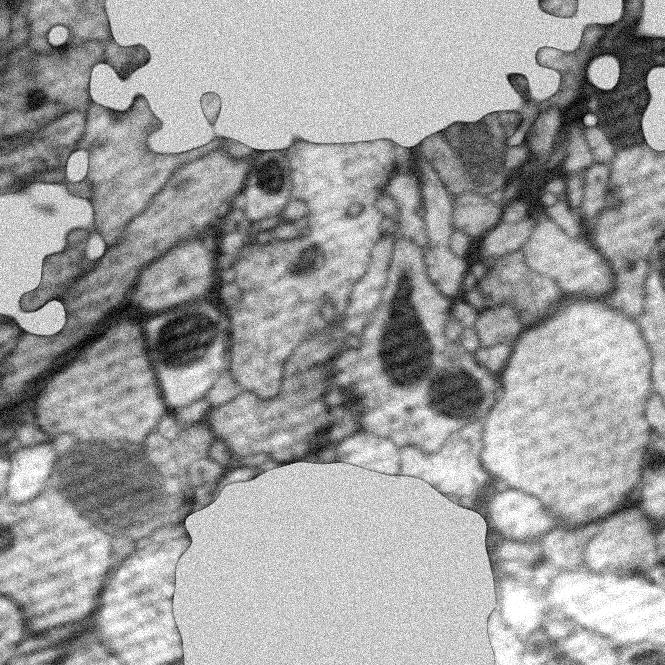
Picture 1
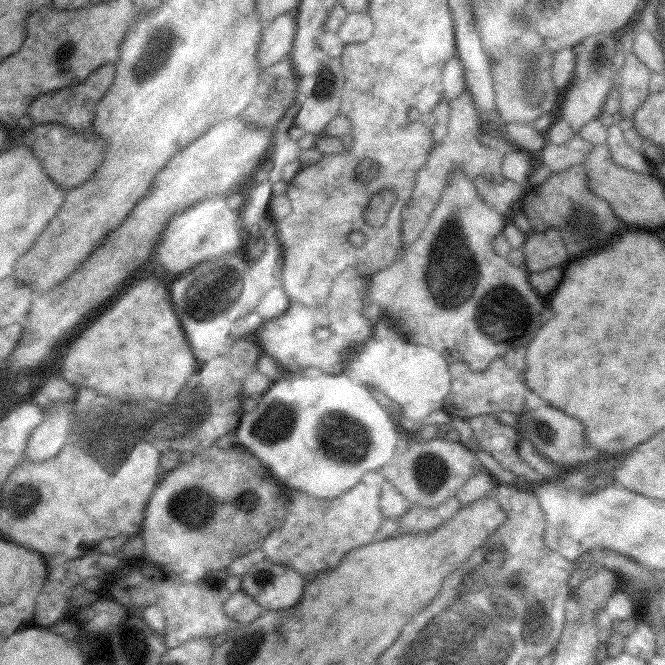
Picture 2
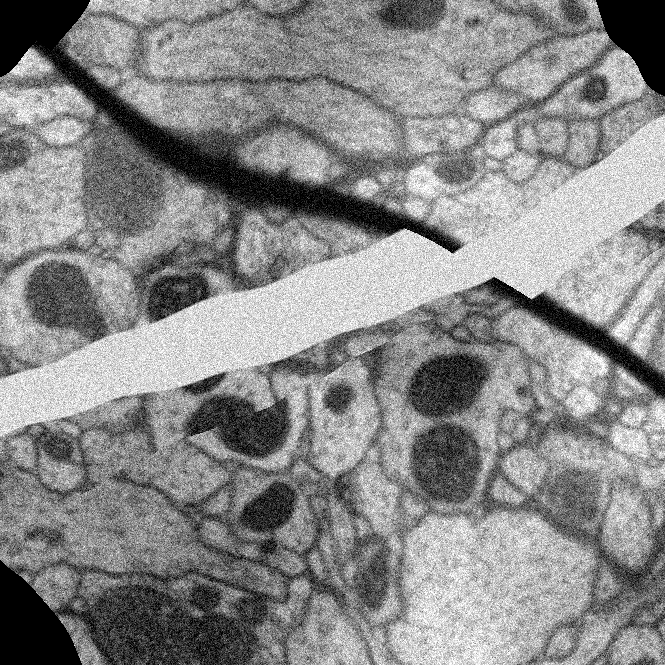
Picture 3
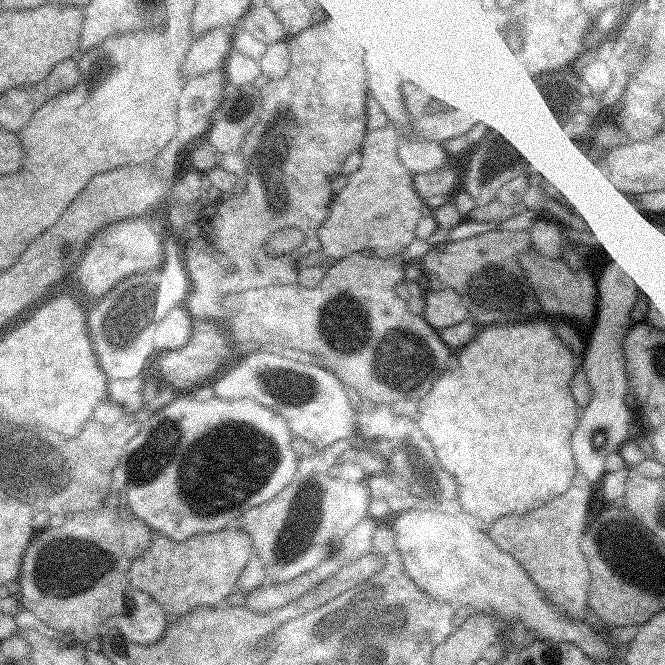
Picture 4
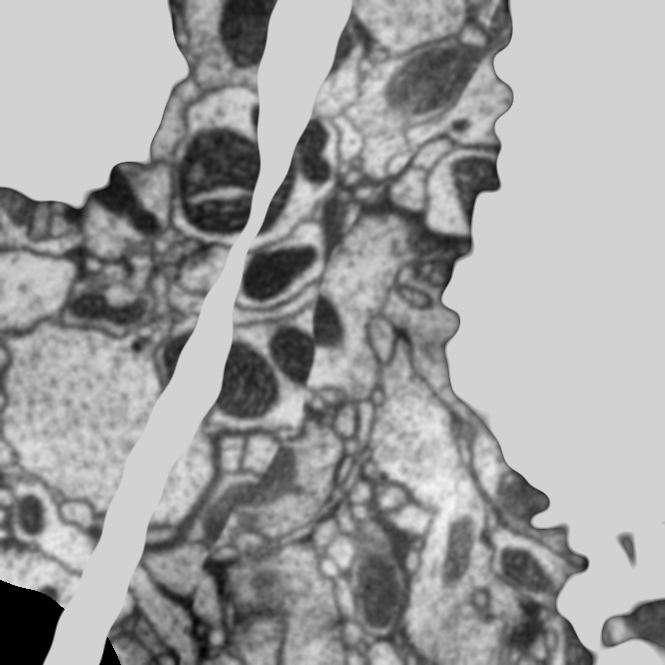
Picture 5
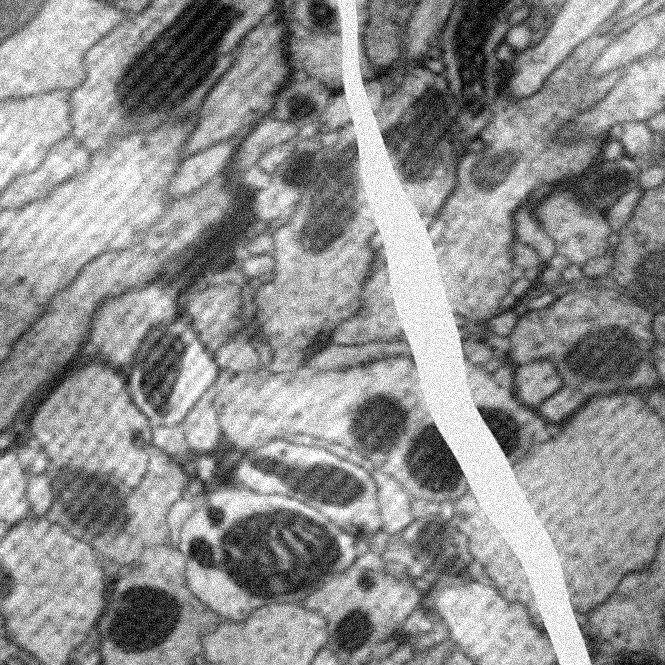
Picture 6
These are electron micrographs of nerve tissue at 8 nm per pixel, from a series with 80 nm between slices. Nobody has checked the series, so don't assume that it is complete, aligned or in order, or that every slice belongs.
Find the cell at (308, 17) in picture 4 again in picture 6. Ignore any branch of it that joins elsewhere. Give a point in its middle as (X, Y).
(327, 56)

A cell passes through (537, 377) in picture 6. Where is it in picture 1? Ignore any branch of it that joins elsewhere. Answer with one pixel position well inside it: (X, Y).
(495, 326)

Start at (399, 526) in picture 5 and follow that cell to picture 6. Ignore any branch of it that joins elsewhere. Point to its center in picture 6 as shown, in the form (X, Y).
(530, 233)

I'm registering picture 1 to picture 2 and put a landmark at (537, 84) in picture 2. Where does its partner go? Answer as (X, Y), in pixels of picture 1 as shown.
(482, 164)

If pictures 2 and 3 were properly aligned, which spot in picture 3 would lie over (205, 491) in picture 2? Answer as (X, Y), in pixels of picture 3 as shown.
(80, 291)

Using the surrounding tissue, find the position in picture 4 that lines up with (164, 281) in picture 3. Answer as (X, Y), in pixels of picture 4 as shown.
(131, 453)

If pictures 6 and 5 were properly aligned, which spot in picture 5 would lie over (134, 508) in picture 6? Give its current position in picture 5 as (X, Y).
(398, 111)

